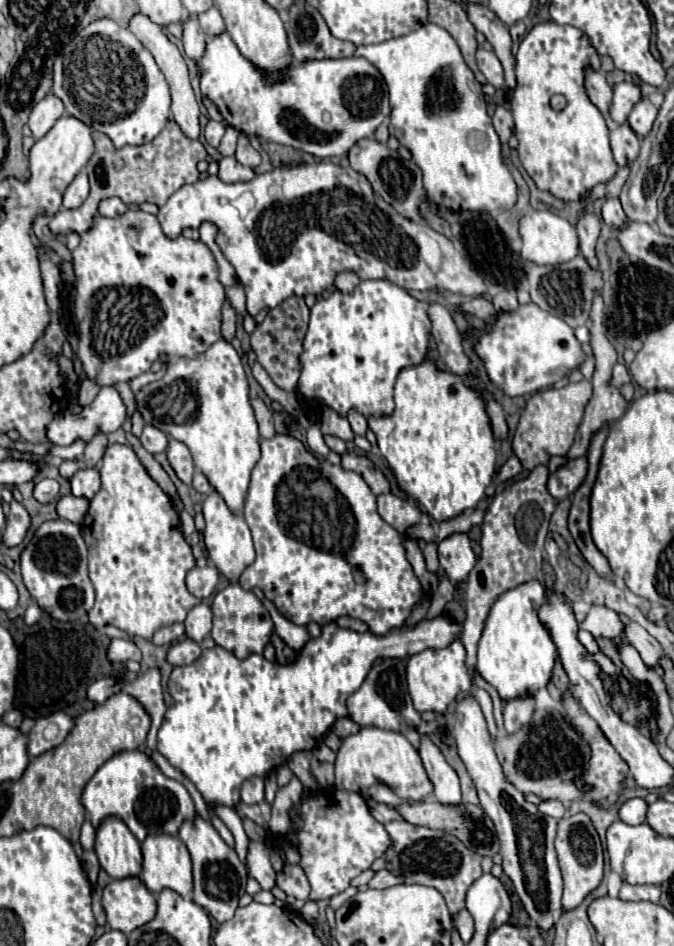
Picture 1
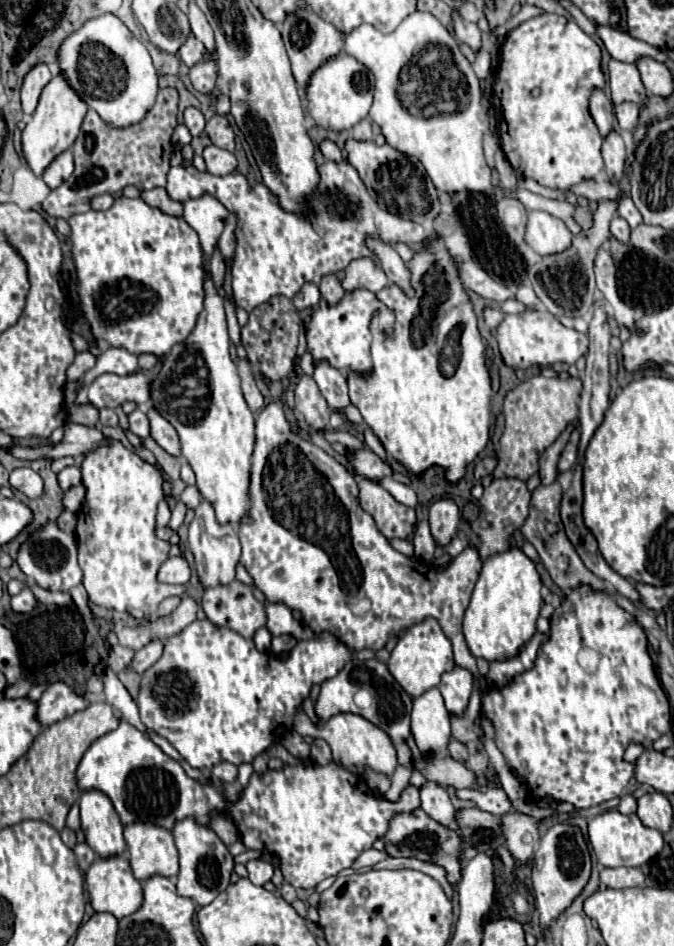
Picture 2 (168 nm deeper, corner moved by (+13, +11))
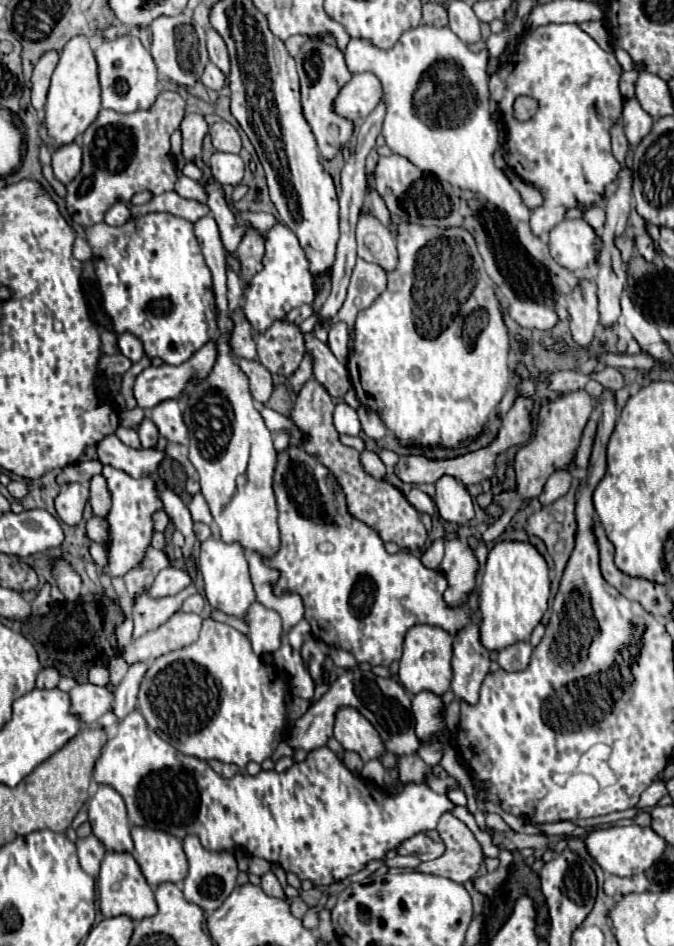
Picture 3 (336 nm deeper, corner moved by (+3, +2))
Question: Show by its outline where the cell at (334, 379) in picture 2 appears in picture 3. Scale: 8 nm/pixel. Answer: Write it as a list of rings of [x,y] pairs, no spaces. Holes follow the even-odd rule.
[[[305,333],[305,351],[313,361],[313,377],[327,389],[331,397],[343,397],[347,389],[351,387],[349,371],[345,365],[341,365],[331,349],[319,341],[313,333]]]

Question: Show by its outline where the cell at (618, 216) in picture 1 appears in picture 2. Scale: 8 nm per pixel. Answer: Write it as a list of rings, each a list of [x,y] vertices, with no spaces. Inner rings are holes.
[[[615,216],[615,218],[611,220],[611,234],[613,234],[619,242],[627,242],[627,240],[629,240],[629,232],[631,232],[631,228],[629,228],[629,224],[627,224],[621,216]]]

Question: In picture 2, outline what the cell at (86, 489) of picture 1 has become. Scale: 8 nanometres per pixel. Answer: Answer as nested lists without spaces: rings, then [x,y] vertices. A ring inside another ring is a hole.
[[[69,466],[59,472],[59,486],[63,490],[69,490],[71,486],[81,484],[81,468],[79,466]]]

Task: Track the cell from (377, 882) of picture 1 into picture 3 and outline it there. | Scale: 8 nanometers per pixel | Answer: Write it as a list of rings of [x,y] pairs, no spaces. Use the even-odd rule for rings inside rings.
[[[451,813],[439,819],[437,833],[445,843],[445,853],[435,861],[421,863],[417,871],[441,875],[457,883],[469,881],[479,871],[485,859],[479,841],[473,837],[467,825],[457,817],[453,817]]]

